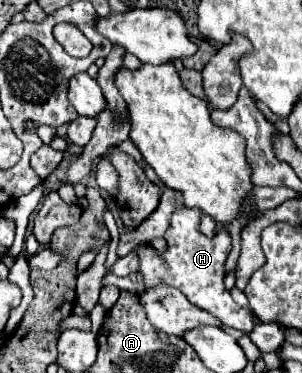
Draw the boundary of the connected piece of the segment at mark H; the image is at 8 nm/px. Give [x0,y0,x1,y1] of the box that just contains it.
[137,208,253,334]

